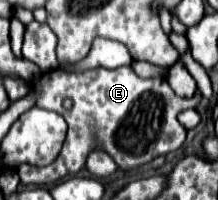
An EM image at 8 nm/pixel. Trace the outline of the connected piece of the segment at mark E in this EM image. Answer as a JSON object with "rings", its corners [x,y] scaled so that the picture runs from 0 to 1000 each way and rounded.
{"rings":[[[592,330],[491,350],[427,340],[399,360],[206,360],[151,430],[170,460],[170,530],[280,570],[317,630],[307,700],[271,800],[206,840],[87,830],[78,870],[106,920],[234,920],[298,880],[353,870],[390,830],[390,790],[427,740],[500,760],[528,820],[564,850],[693,810],[702,790],[812,750],[849,710],[858,650],[812,610],[812,560],[894,540],[922,460],[849,500],[794,470],[757,390],[638,390]]]}

